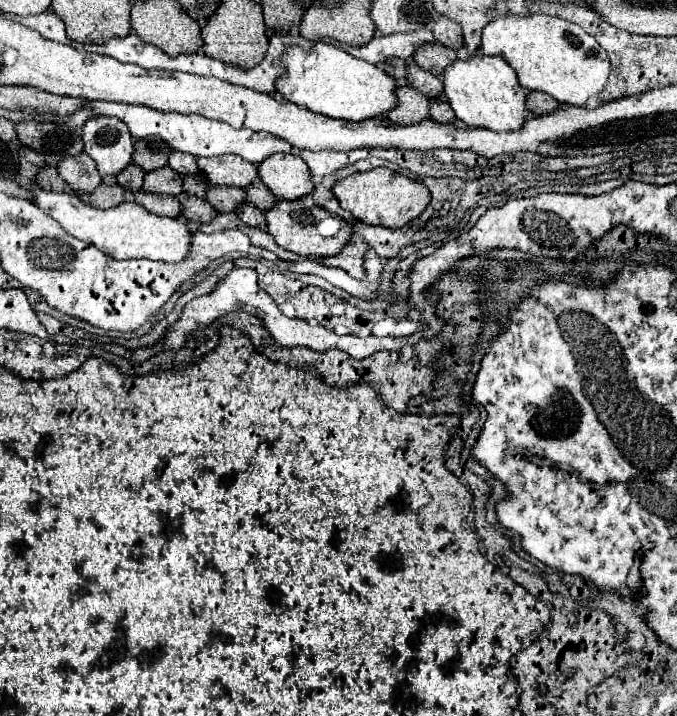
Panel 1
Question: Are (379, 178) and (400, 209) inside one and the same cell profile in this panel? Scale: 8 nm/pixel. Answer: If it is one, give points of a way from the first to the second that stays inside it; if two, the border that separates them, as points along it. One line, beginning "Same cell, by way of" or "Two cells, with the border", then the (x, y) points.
Same cell, by way of (385, 197)

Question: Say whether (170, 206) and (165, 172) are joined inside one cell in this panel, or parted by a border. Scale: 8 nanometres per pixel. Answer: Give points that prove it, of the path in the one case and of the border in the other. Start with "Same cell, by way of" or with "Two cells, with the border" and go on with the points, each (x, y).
Two cells, with the border (142, 190), (144, 190), (146, 193), (169, 195), (179, 198)

